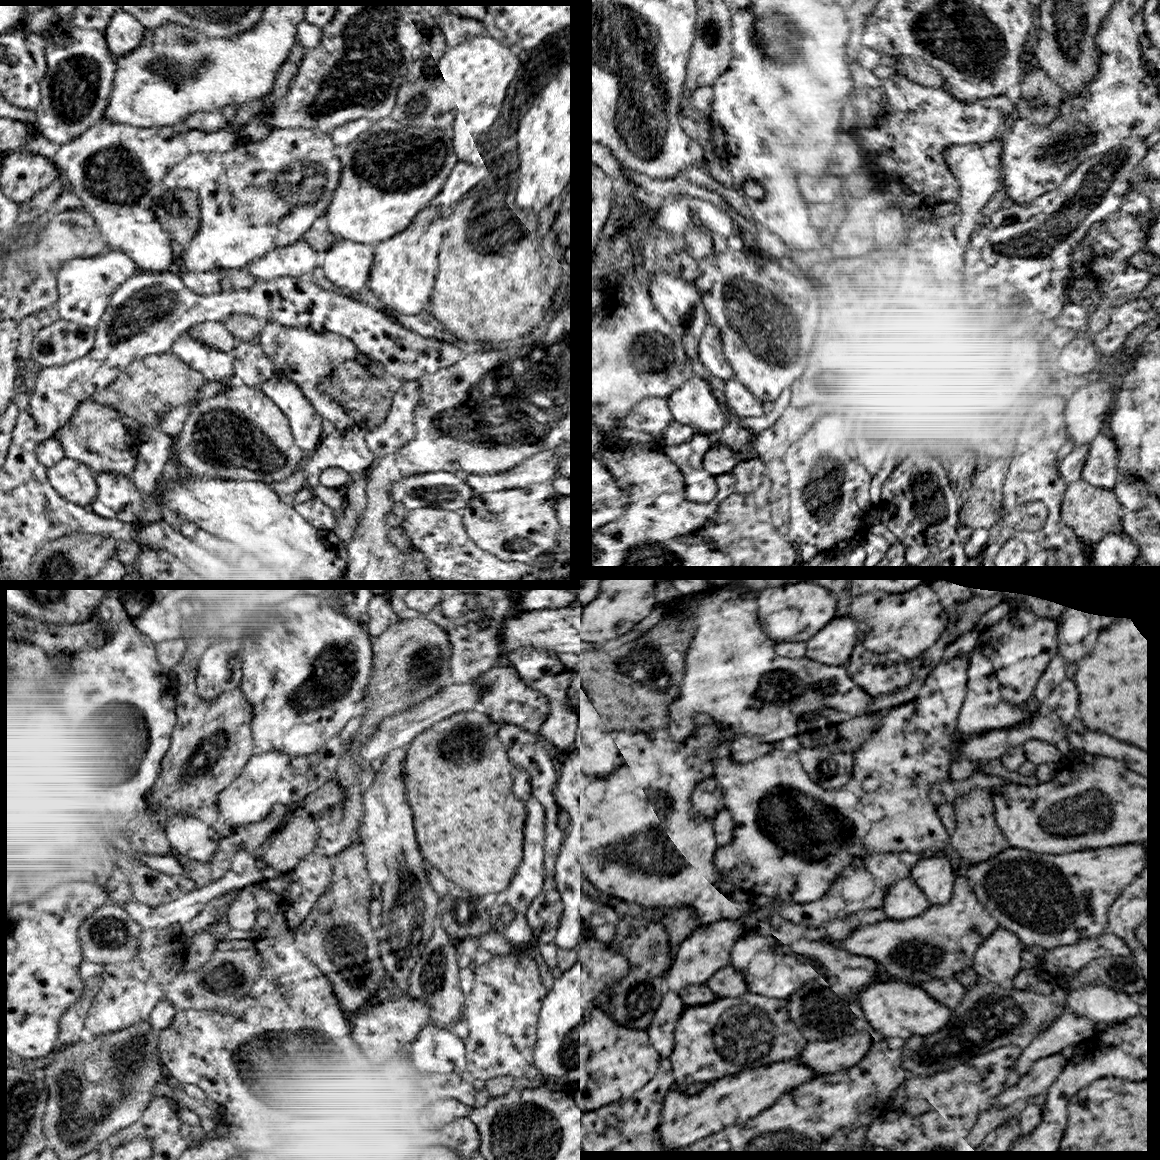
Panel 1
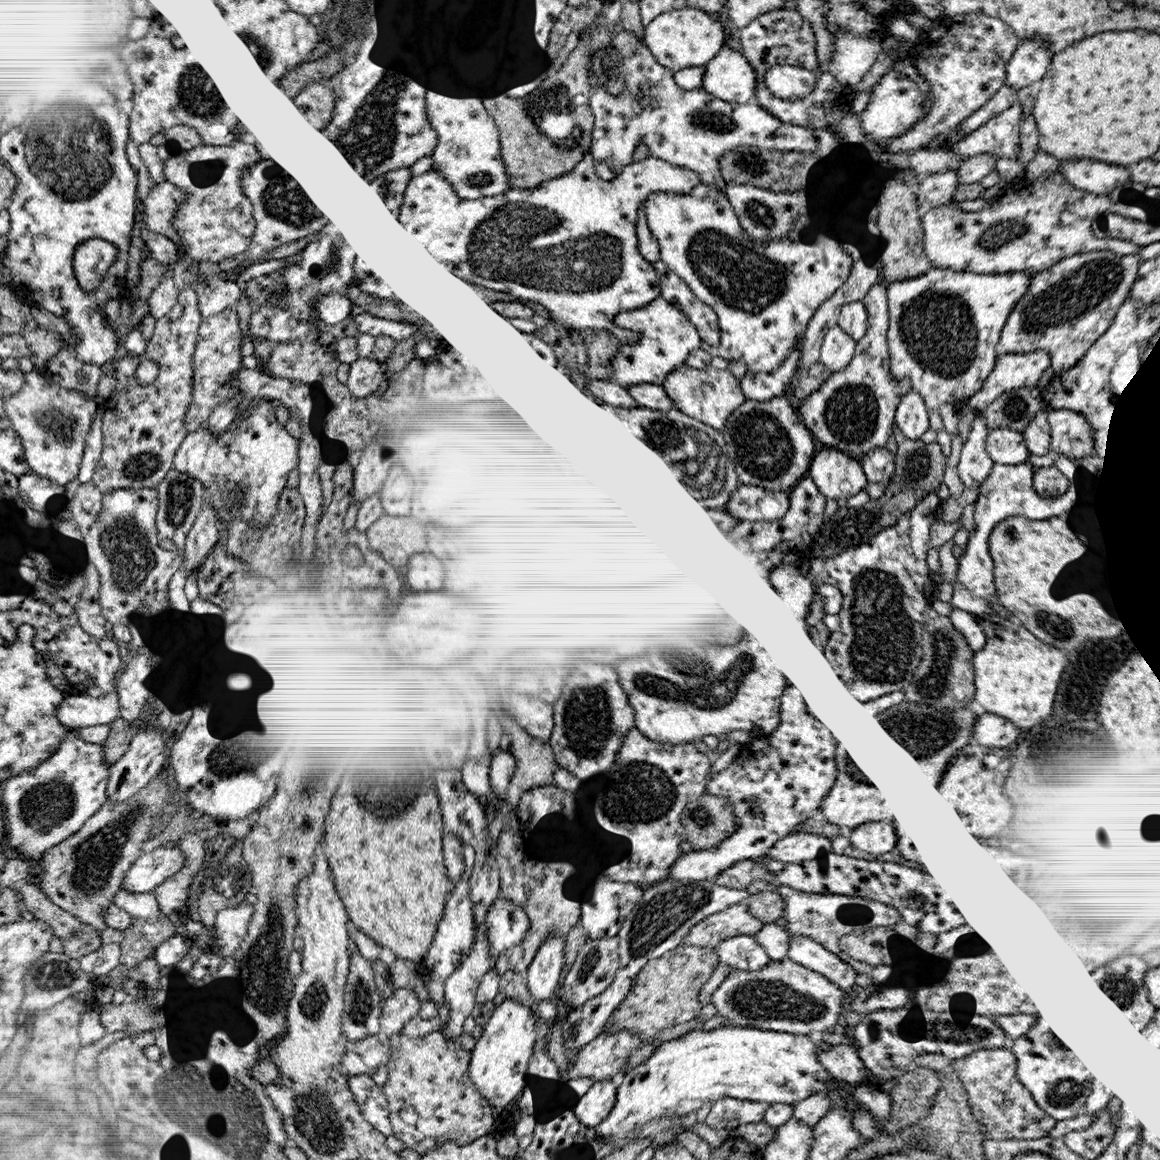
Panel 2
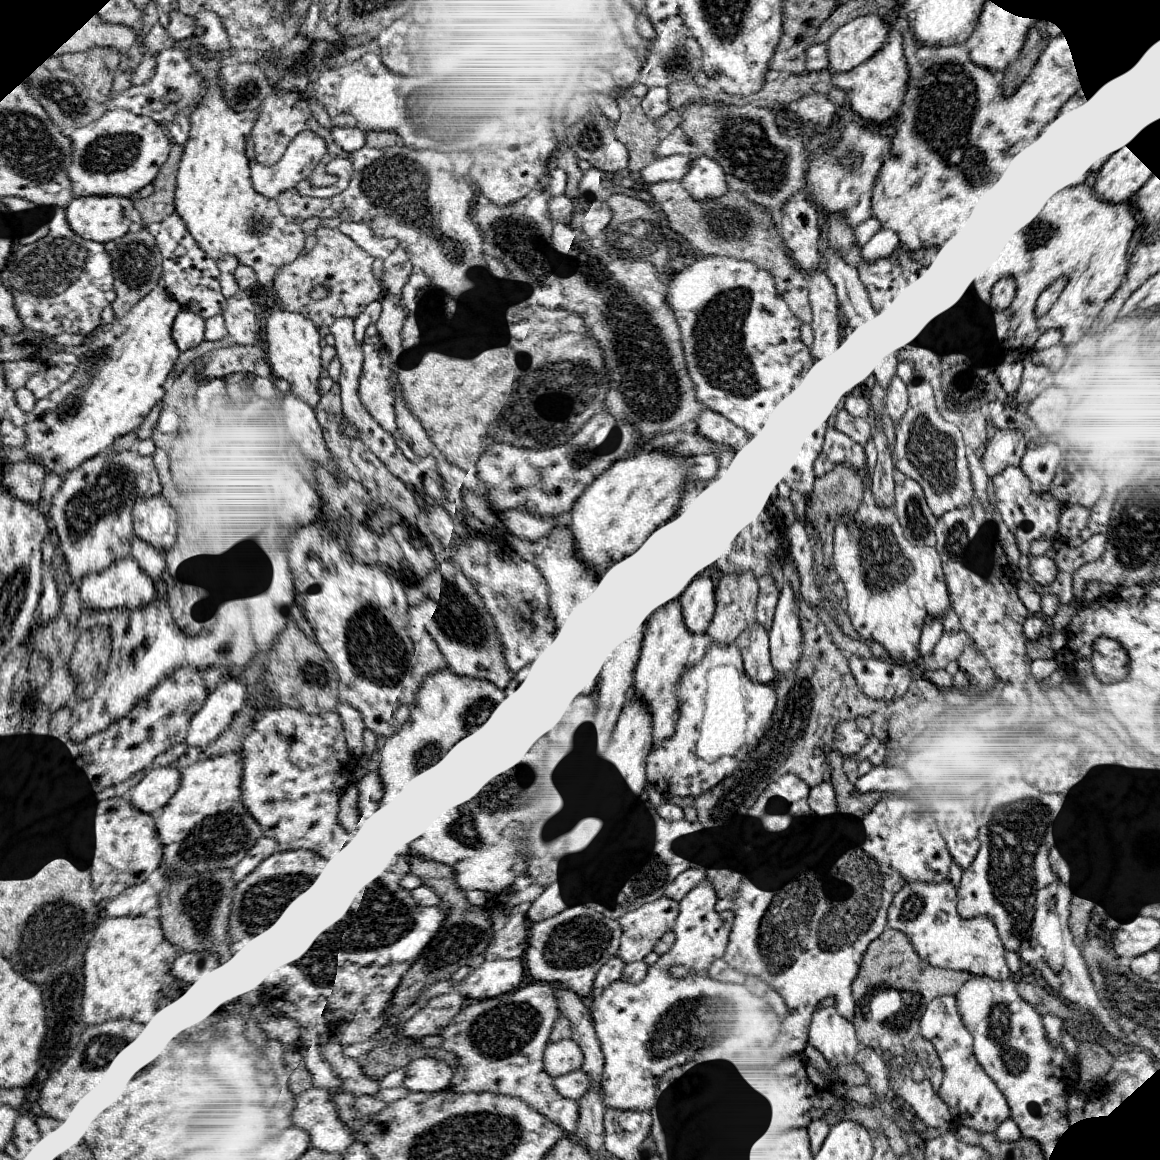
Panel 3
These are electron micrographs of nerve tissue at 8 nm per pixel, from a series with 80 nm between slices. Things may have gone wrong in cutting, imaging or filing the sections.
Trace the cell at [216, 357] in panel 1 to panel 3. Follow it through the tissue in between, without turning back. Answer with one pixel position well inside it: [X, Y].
[158, 520]

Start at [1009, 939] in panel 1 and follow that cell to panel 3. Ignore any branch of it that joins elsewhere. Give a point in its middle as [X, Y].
[427, 1075]

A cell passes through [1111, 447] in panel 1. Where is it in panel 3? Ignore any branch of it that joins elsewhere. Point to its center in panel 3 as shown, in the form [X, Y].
[753, 648]

